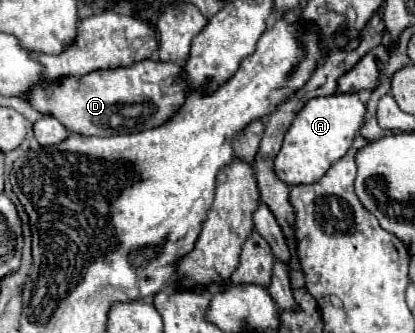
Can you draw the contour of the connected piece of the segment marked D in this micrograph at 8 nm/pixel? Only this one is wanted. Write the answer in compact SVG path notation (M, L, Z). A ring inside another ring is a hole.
M146 59L130 67L92 71L80 79L66 77L58 83L44 85L44 89L36 89L36 93L26 99L34 105L34 109L46 115L54 115L70 133L98 137L118 135L120 131L136 133L160 127L178 113L188 95L188 83L182 73L184 67L178 63ZM170 75L176 79L176 87L172 85L172 93L162 89L164 79L168 79Z

